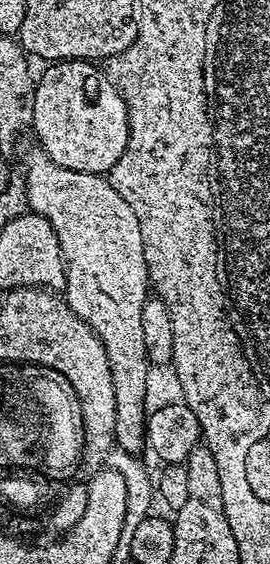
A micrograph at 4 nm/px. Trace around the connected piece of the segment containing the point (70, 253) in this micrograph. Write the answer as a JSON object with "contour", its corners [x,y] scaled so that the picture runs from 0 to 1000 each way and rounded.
{"contour":[[[141,255],[89,280],[96,362],[163,383],[207,411],[230,459],[244,463],[244,537],[356,589],[415,652],[430,695],[426,780],[441,798],[522,807],[544,789],[541,690],[556,684],[559,644],[533,617],[533,539],[563,514],[533,461],[519,390],[474,369],[474,355],[415,333],[374,309],[293,309],[207,291]]]}

